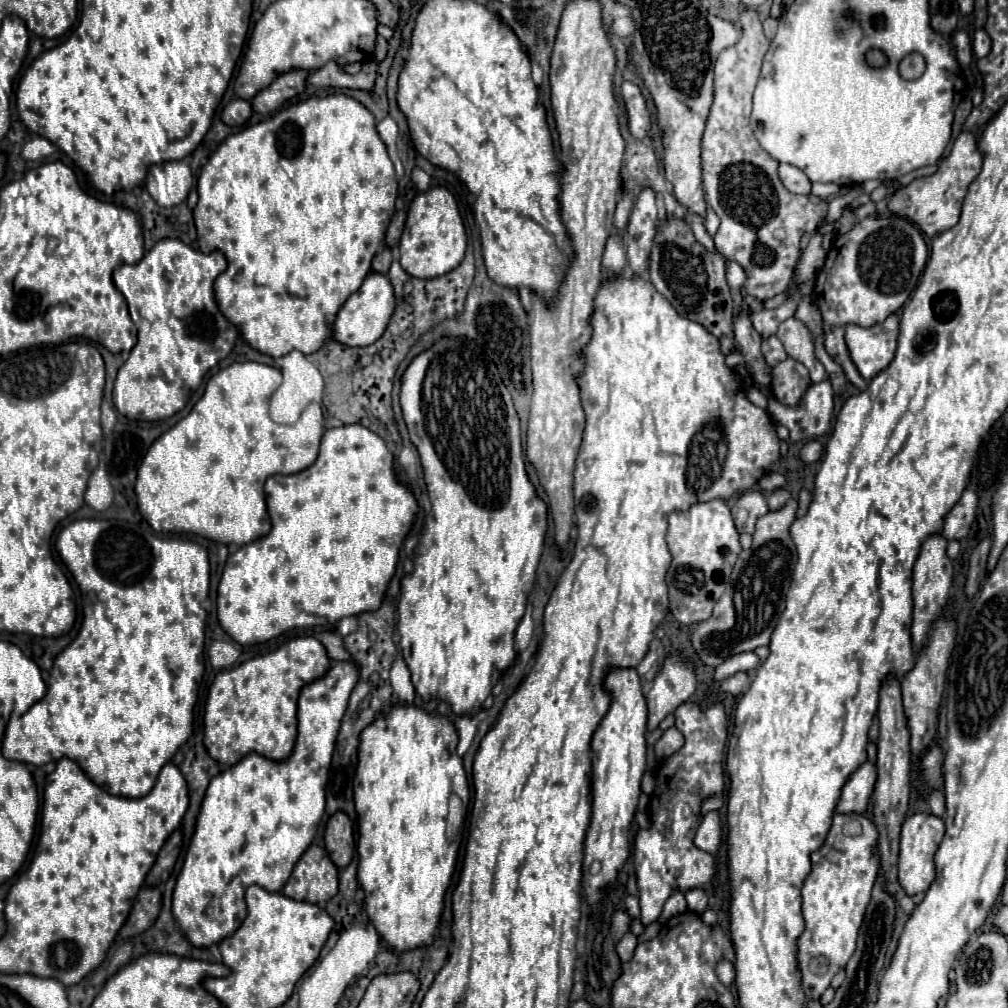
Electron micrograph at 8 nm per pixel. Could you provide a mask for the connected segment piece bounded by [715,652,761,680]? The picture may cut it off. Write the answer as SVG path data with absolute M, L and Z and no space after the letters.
M745 652L745 654L735 654L733 658L725 660L721 666L717 666L715 670L715 680L723 680L729 678L737 672L751 672L761 664L759 656L755 652Z

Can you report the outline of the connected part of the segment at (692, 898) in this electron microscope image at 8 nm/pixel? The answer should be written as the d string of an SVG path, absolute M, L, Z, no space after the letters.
M699 888L689 890L689 892L685 894L685 900L687 900L689 910L695 912L695 914L699 914L699 916L701 916L701 914L705 912L705 908L707 908L707 894L701 892Z

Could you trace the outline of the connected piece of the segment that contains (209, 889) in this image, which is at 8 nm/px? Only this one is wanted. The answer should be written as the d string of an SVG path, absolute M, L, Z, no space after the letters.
M335 662L321 678L301 688L297 702L299 734L291 756L287 756L281 762L275 762L271 758L251 752L243 756L227 772L217 774L209 782L197 816L195 832L189 842L185 862L173 890L173 916L193 946L211 946L221 942L225 936L233 934L247 914L244 899L241 899L245 888L249 888L251 884L259 884L265 890L281 892L291 874L291 868L312 844L325 812L326 786L337 730L355 684L357 666L353 662Z

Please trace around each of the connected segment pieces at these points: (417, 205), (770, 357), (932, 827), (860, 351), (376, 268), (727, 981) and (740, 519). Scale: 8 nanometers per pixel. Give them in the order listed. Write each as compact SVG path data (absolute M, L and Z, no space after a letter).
M441 186L419 192L409 206L405 230L399 242L403 270L417 278L435 278L447 274L459 266L461 258L465 256L465 248L467 234L453 194Z
M773 334L769 338L763 338L763 344L761 344L761 354L763 354L763 360L769 368L773 368L775 364L783 362L787 358L787 352L781 344L781 340Z
M913 814L905 820L905 826L901 828L901 844L899 844L899 876L897 882L905 890L907 896L915 896L919 892L925 892L929 888L929 882L933 882L933 856L937 852L937 846L941 844L941 838L945 834L945 824L941 818L933 814Z
M891 314L885 322L873 324L869 328L847 324L845 342L851 354L853 364L865 380L871 380L875 374L885 370L895 356L899 336L899 316Z
M383 248L383 250L379 250L377 256L373 258L371 270L373 270L373 272L379 272L379 274L387 274L387 272L389 272L389 266L391 266L391 250L389 250L389 248Z
M721 960L715 968L715 974L725 986L731 986L731 982L735 980L735 966L729 960Z
M753 490L753 492L741 496L737 500L737 504L731 508L731 512L733 512L733 520L735 520L739 534L743 534L743 532L753 534L757 518L765 516L769 512L769 508L767 508L765 496L757 490Z

